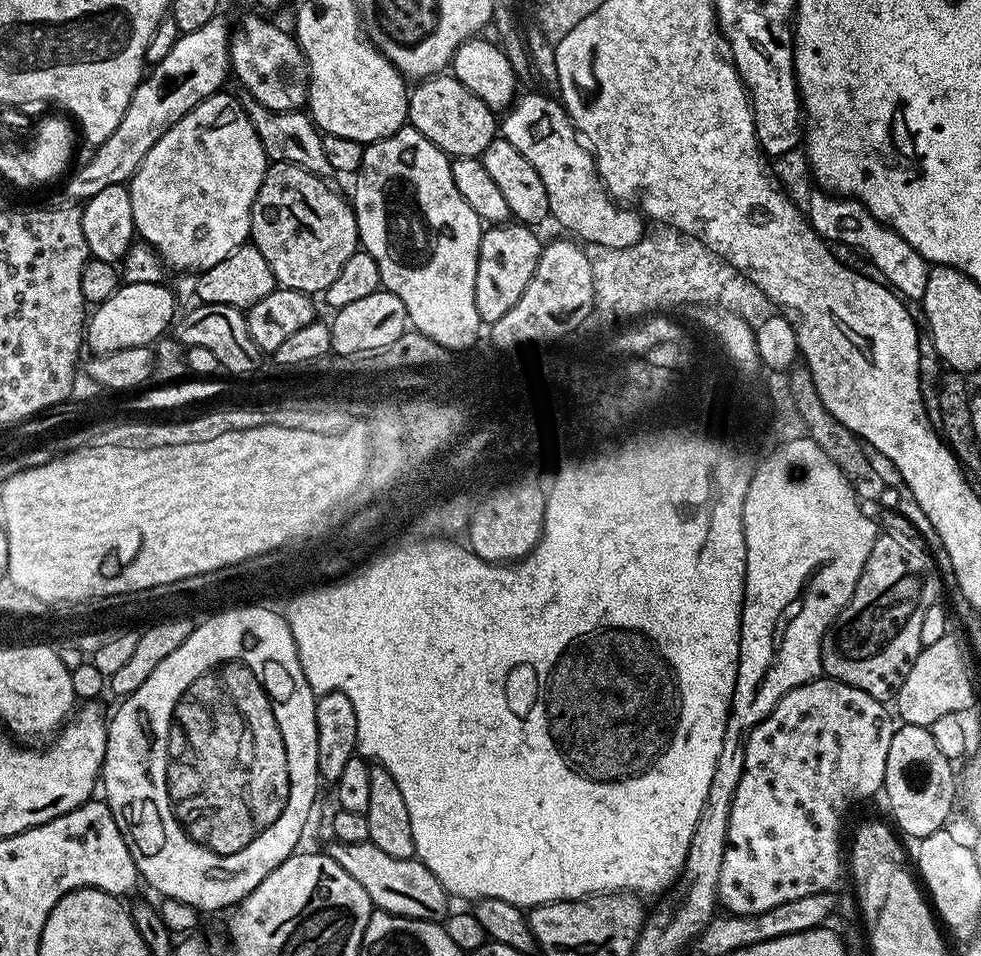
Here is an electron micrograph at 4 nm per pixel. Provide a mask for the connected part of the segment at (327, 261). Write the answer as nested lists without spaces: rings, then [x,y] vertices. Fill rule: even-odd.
[[[273,163],[264,173],[264,181],[252,204],[250,240],[256,245],[262,258],[270,262],[270,270],[274,270],[274,278],[281,288],[322,294],[330,286],[330,282],[338,278],[342,266],[346,266],[346,258],[350,258],[350,254],[358,250],[360,235],[356,213],[353,212],[351,203],[345,197],[343,200],[324,180],[326,179],[290,163]]]

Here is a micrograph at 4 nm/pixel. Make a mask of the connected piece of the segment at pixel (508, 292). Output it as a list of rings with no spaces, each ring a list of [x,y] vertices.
[[[505,222],[491,225],[481,235],[478,246],[478,274],[474,278],[474,306],[478,306],[478,314],[485,325],[490,326],[502,318],[502,314],[510,311],[510,306],[522,298],[526,286],[530,286],[530,278],[534,278],[534,270],[538,266],[542,240],[535,236],[533,229],[519,222]]]

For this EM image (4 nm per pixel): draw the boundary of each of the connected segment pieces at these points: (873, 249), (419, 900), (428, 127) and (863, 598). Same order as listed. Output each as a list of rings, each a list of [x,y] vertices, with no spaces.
[[[824,190],[813,191],[808,199],[806,215],[812,222],[812,228],[829,242],[845,243],[863,254],[867,261],[882,270],[886,281],[905,301],[923,301],[926,294],[926,278],[929,263],[892,228],[871,216],[868,209],[859,200],[841,198]]]
[[[338,839],[331,841],[332,845],[326,848],[326,855],[334,858],[362,890],[372,899],[373,905],[381,912],[389,912],[395,916],[405,916],[415,920],[443,921],[449,915],[450,897],[444,887],[430,874],[430,870],[418,859],[390,858],[383,850],[373,844],[362,842],[342,842]]]
[[[441,74],[438,76],[429,76],[426,80],[421,80],[411,89],[408,98],[408,118],[407,123],[416,129],[418,134],[430,138],[438,150],[442,150],[449,158],[459,158],[462,156],[483,157],[486,146],[490,146],[492,140],[498,136],[498,116],[474,90],[466,90],[462,82],[451,74]]]
[[[885,534],[877,535],[870,550],[870,558],[866,558],[866,566],[862,566],[862,574],[858,578],[858,586],[854,586],[850,602],[844,604],[820,644],[820,667],[825,677],[833,681],[836,679],[835,683],[840,686],[849,684],[857,687],[883,702],[895,697],[902,682],[906,682],[906,674],[910,674],[910,666],[914,666],[914,658],[918,658],[920,653],[921,629],[926,610],[936,606],[940,600],[940,576],[936,573],[935,563],[937,561],[931,552],[923,554],[919,549],[903,545],[901,541]]]

